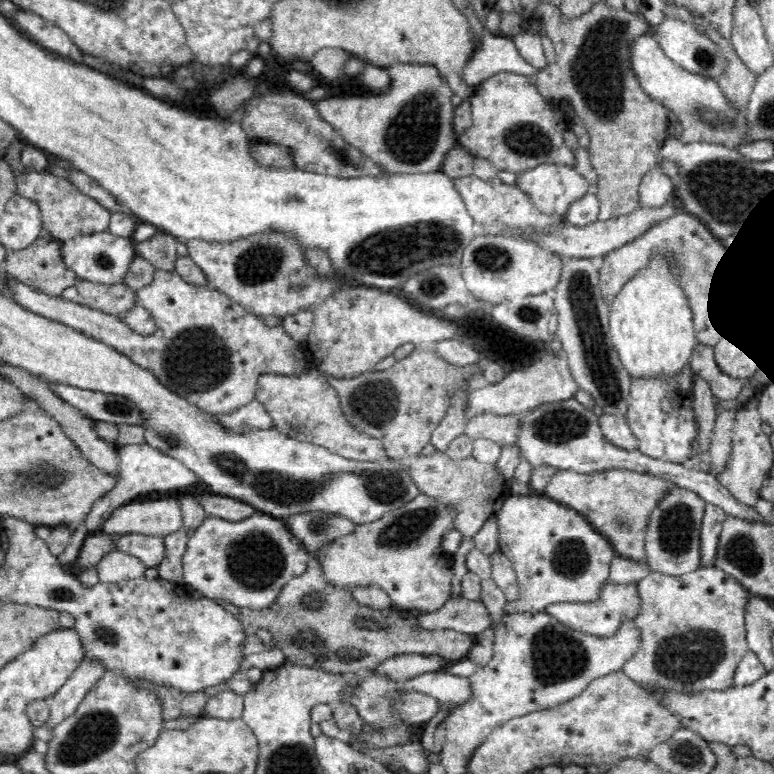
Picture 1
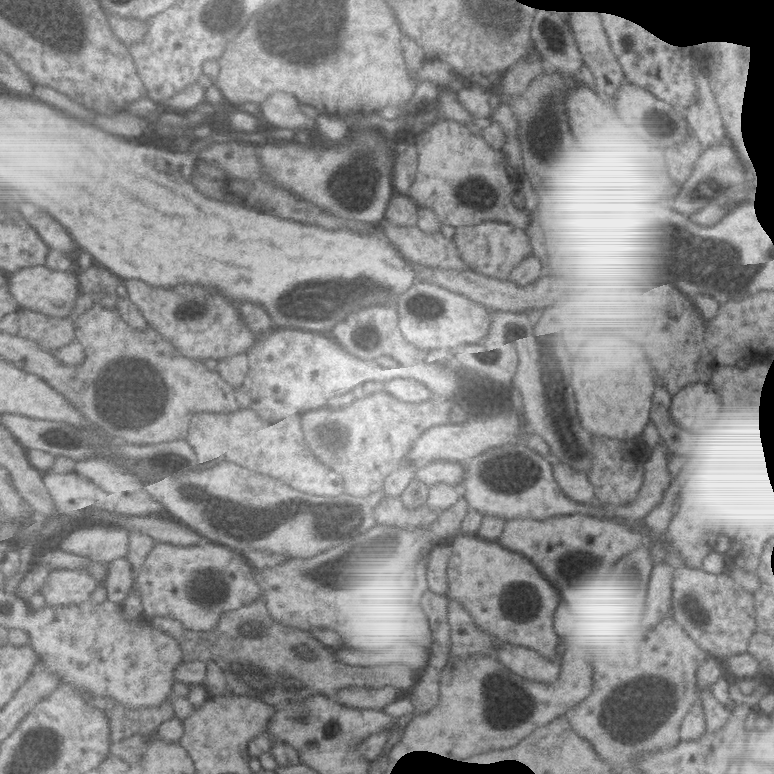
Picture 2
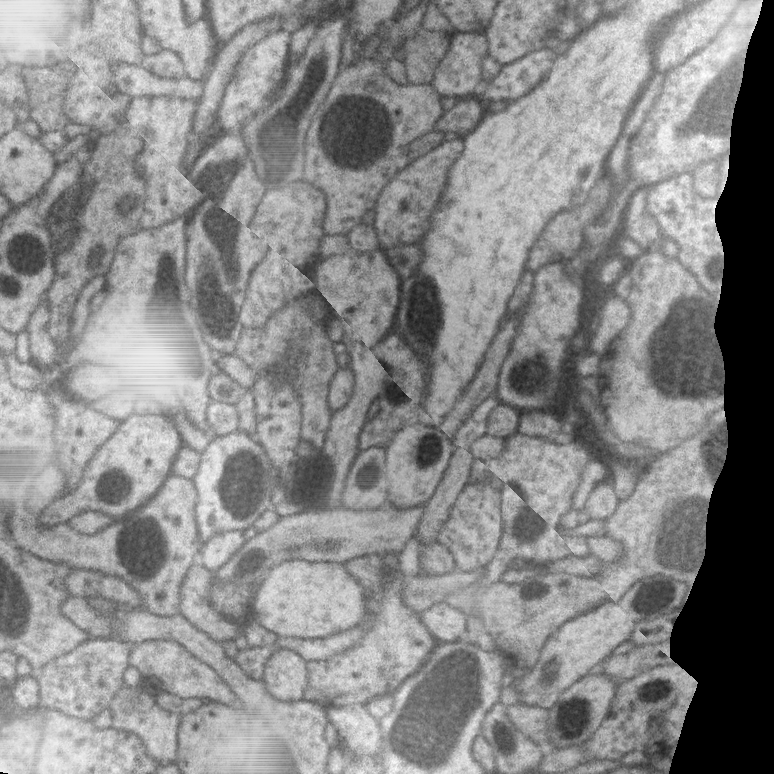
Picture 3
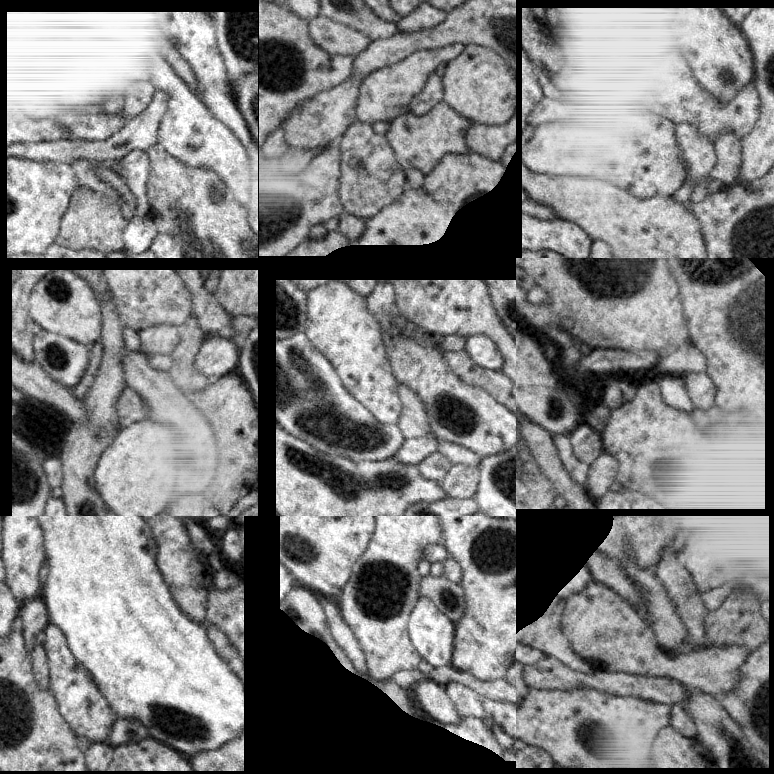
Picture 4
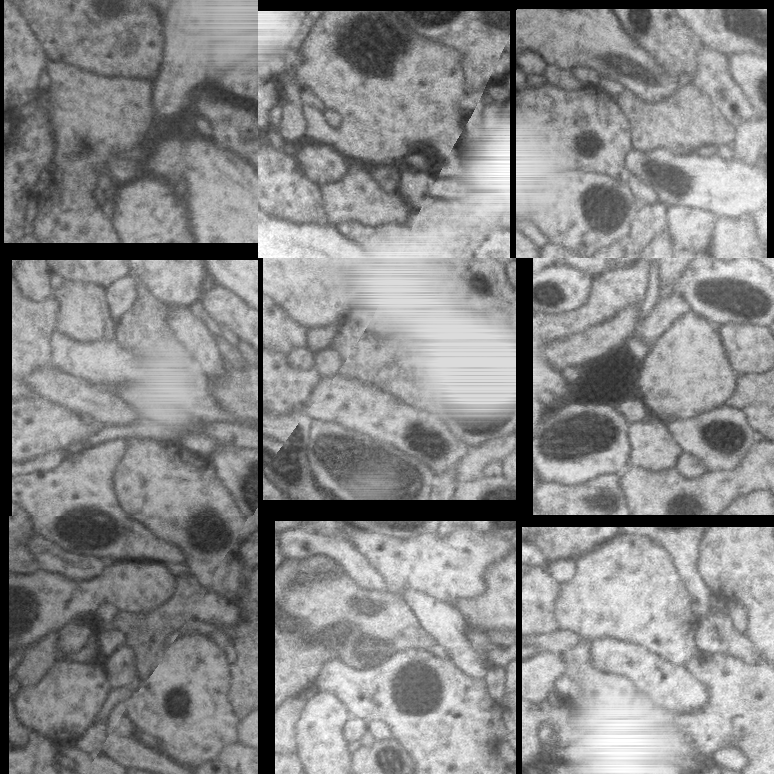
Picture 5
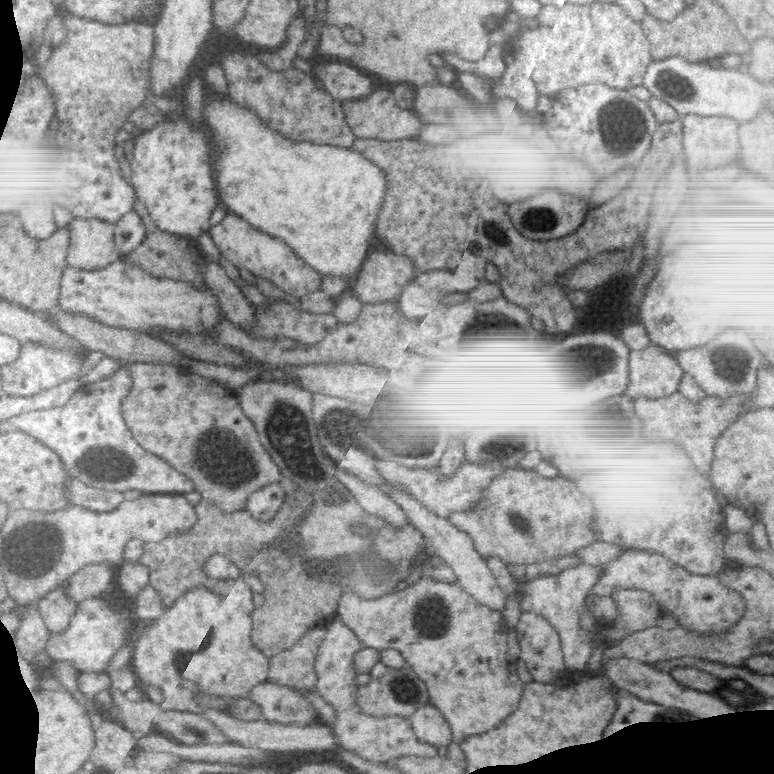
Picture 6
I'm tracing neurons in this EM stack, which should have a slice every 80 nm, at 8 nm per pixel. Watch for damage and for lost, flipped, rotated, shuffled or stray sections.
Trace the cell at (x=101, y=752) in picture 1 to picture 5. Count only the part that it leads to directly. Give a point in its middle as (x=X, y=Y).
(x=182, y=696)

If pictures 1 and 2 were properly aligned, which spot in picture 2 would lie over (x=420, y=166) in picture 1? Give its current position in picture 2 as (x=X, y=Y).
(x=365, y=215)

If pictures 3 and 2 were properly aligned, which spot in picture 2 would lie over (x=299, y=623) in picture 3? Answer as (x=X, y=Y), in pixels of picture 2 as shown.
(x=633, y=400)

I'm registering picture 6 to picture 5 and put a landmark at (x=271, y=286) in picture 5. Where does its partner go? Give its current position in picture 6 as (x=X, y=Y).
(x=287, y=231)

